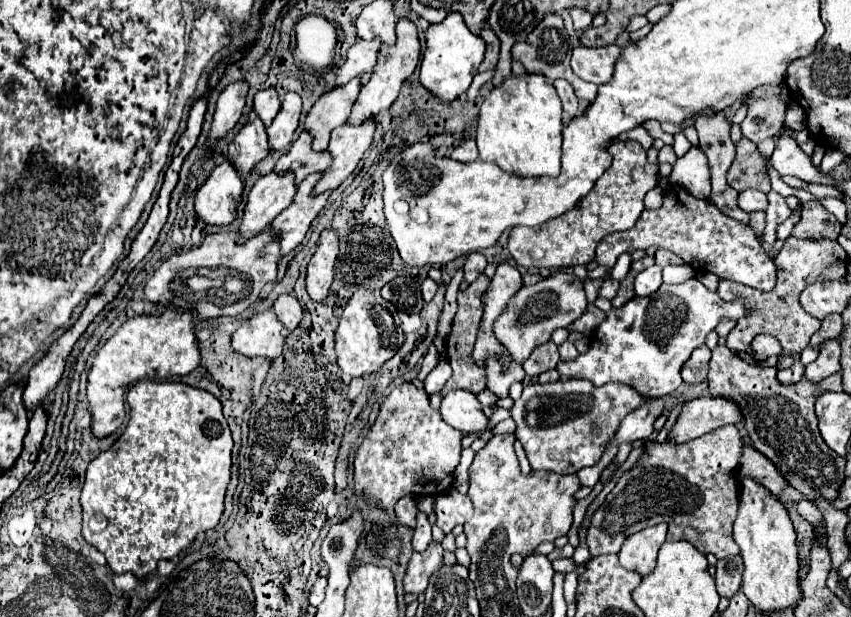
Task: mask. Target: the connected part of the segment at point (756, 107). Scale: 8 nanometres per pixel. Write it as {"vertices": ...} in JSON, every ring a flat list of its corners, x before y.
{"vertices":[[785,88,781,96,763,98,763,100,751,100,751,96,745,96,749,102,749,114,741,122,741,132,751,142,761,142,765,138,773,138,779,134,783,122,785,122,785,108,791,100,789,90]]}

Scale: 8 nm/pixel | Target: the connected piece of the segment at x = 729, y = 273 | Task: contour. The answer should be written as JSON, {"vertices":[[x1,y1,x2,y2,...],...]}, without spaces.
{"vertices":[[673,186,669,192,665,192,663,204,659,208,653,210,645,208,631,230,609,234,597,246,597,262,613,268,619,254,623,252,631,254,635,250,647,250,651,246,665,248,677,254,695,270,707,268,707,272,715,272,721,278,743,282,763,292,775,286,777,268,769,258,769,254,759,244,759,240,755,238,755,232,749,226,723,214,717,206,713,206,713,202,695,198,683,186]]}

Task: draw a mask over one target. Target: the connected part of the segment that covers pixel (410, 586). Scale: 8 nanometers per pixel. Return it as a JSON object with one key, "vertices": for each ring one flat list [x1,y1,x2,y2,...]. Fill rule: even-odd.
{"vertices":[[431,542,425,552,415,552,411,556,407,574,403,578,405,592,425,592,431,574,443,566,443,552,441,542]]}

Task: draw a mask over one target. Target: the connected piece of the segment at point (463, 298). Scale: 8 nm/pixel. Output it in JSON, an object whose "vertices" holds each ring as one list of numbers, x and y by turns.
{"vertices":[[481,274,465,292,459,292,457,296,457,314,453,318,453,330,447,338,447,358,449,358,449,364,453,368,453,376,449,378,449,382,443,386,441,390,441,396,445,396,449,390,467,390,467,392,473,392,473,394,481,394,487,386,485,386,485,372,473,362,471,358,471,352,473,352,473,344,475,344,475,336,477,336,477,330,479,330,479,322,481,322,481,314,483,314,483,302,481,302,481,296,485,294,485,290,489,288,489,282,491,278]]}

